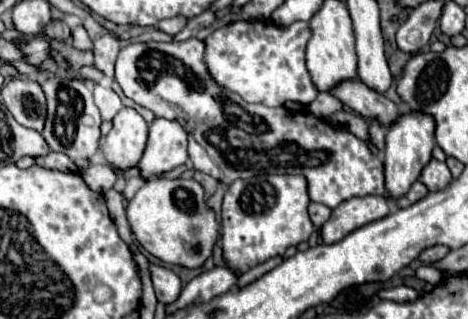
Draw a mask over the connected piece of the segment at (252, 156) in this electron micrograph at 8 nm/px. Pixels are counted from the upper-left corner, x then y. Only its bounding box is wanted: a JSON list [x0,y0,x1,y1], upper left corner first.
[116,38,386,208]

